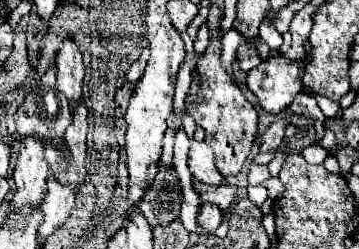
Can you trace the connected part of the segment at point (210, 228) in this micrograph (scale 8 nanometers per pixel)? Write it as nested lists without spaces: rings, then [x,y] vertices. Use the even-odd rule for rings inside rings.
[[[204,204],[198,216],[198,224],[206,230],[206,232],[214,232],[222,222],[222,210],[216,204]]]

